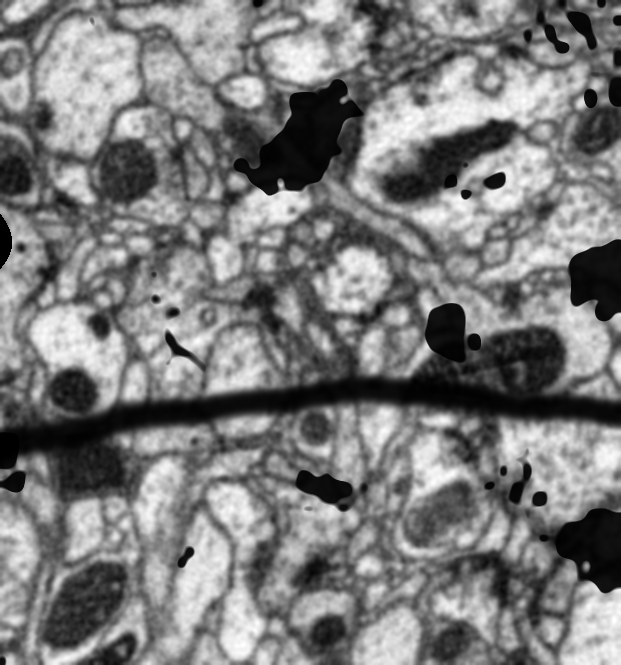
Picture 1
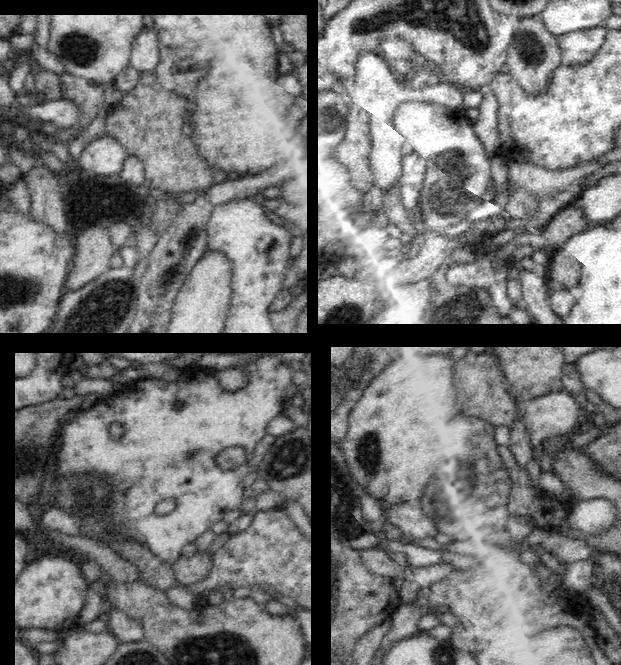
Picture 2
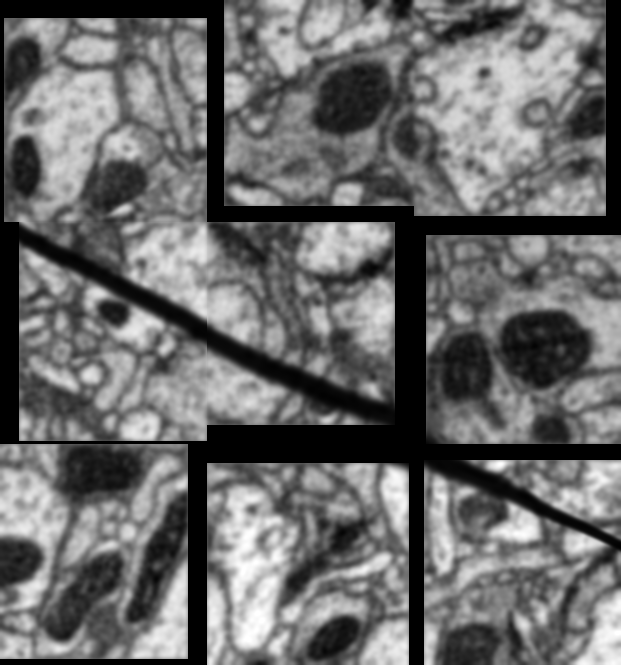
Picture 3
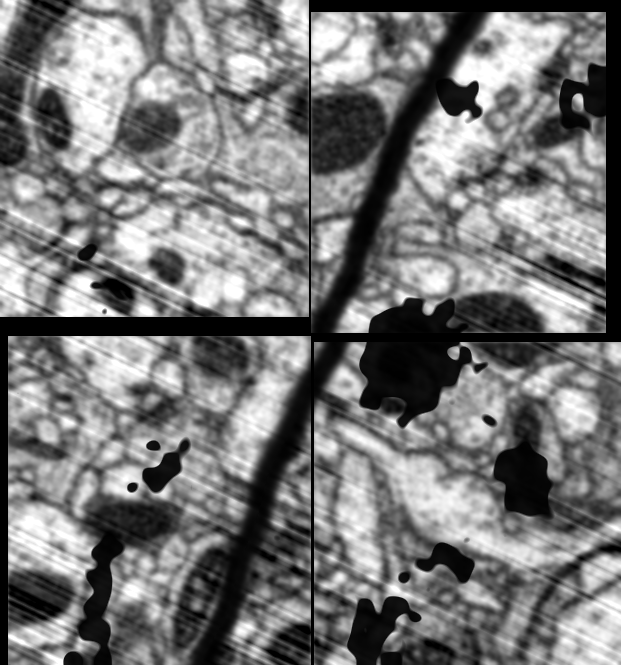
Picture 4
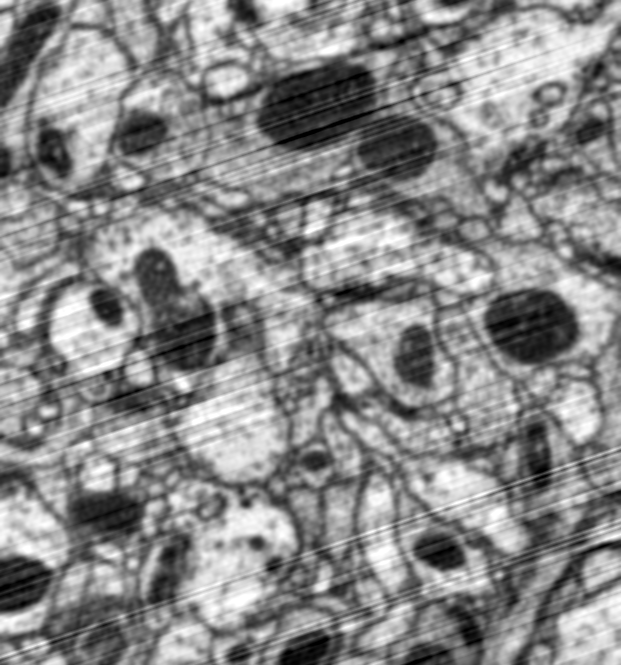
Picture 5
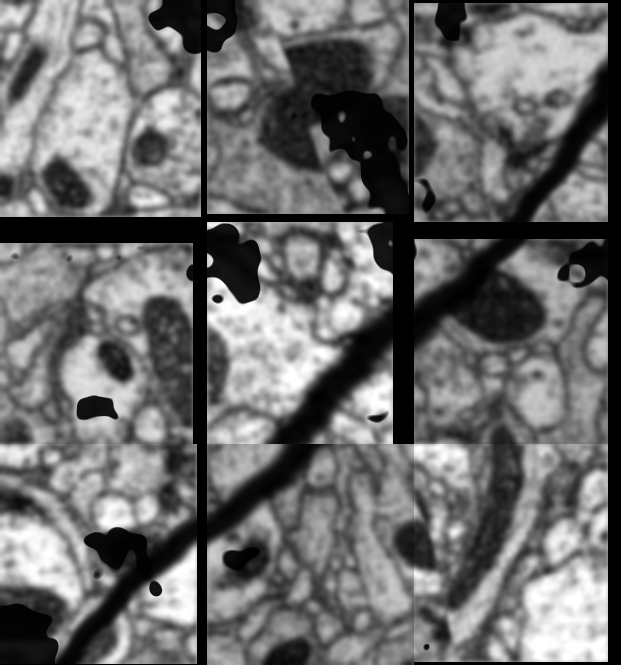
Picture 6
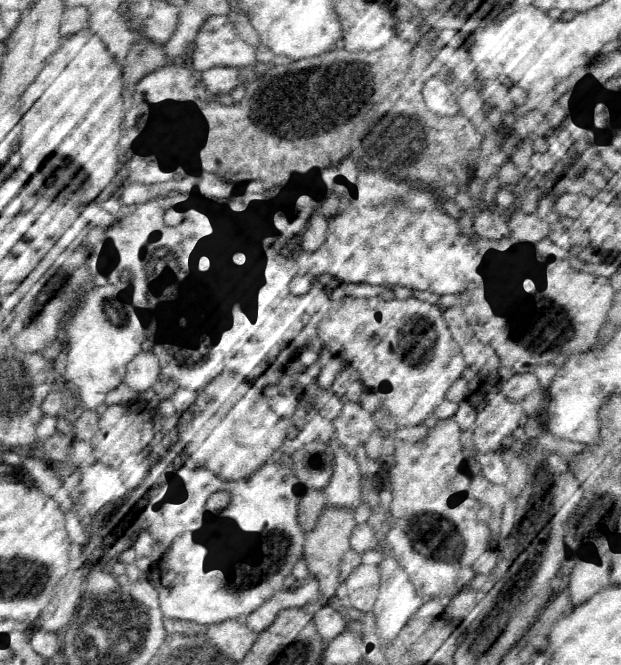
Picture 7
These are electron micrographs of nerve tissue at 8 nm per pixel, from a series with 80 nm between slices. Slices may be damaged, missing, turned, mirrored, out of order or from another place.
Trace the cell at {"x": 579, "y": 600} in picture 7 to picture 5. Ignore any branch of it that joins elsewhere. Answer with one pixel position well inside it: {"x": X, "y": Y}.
{"x": 600, "y": 567}

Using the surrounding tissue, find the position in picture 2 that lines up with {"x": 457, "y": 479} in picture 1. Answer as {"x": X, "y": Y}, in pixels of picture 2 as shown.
{"x": 452, "y": 148}

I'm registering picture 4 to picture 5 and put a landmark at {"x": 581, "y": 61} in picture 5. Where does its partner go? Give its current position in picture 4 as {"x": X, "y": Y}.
{"x": 537, "y": 60}

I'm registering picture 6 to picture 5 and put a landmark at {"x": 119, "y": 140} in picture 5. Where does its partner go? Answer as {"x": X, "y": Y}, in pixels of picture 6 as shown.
{"x": 127, "y": 160}

